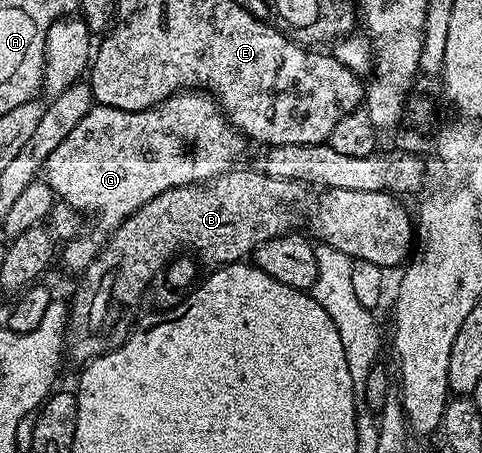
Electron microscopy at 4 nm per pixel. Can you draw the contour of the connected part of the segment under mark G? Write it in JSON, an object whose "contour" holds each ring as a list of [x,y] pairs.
{"contour":[[[175,93],[162,104],[146,111],[122,111],[93,104],[91,111],[82,115],[78,127],[74,127],[74,131],[70,131],[70,135],[66,135],[66,139],[62,139],[54,151],[50,151],[42,177],[48,182],[53,194],[74,207],[78,213],[96,213],[96,229],[101,235],[107,235],[140,207],[150,203],[150,199],[171,189],[209,181],[231,172],[239,162],[236,160],[244,153],[244,144],[244,134],[232,128],[211,93]]]}

